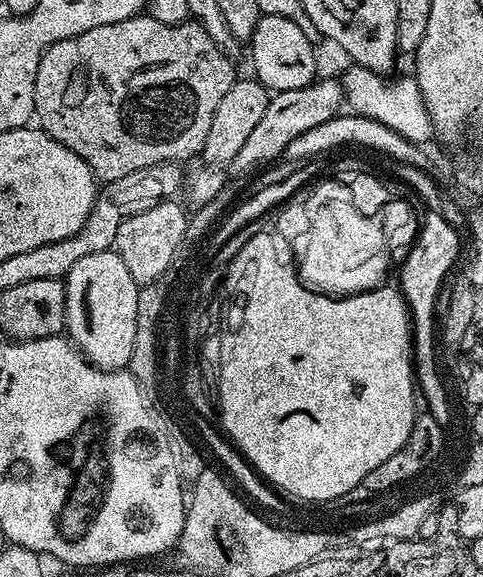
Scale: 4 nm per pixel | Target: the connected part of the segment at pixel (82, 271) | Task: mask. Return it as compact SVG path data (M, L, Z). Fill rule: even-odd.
M113 248L105 252L89 252L69 268L63 282L65 288L65 334L76 350L99 370L121 370L127 367L132 355L134 336L137 333L137 316L141 312L141 287L129 276L125 260Z

